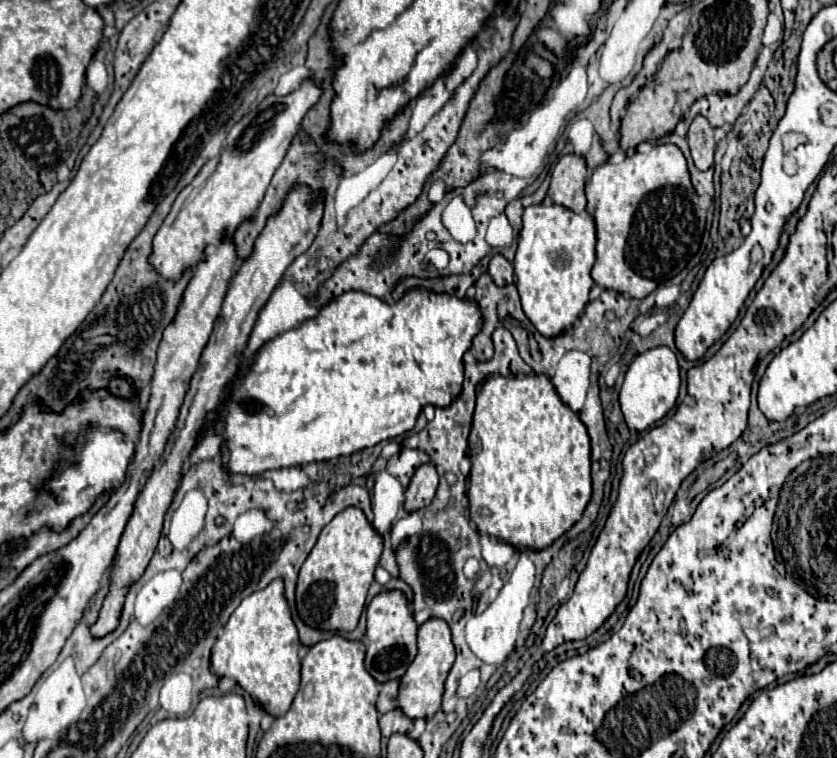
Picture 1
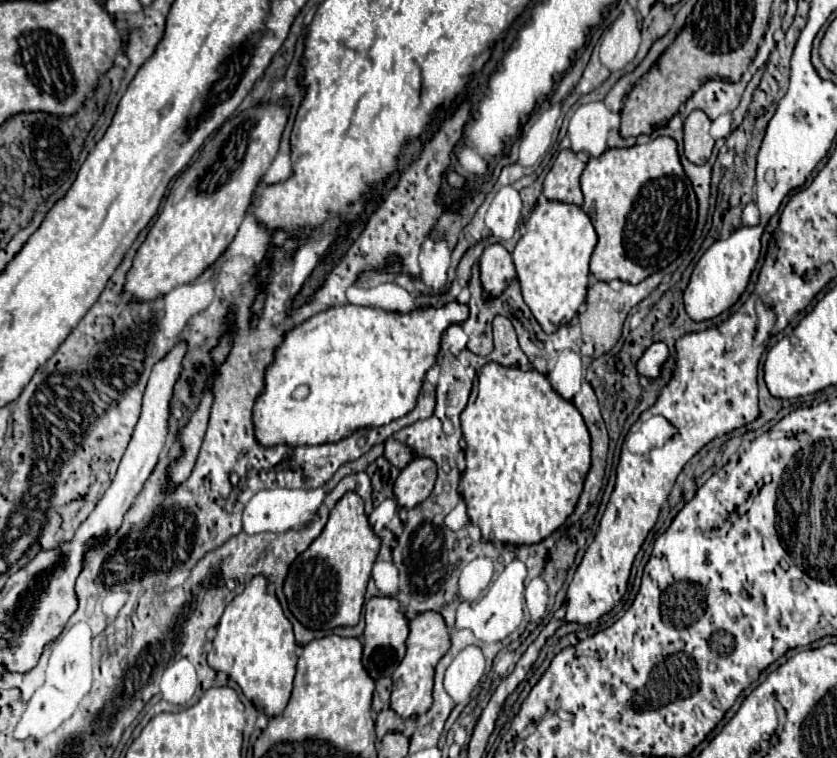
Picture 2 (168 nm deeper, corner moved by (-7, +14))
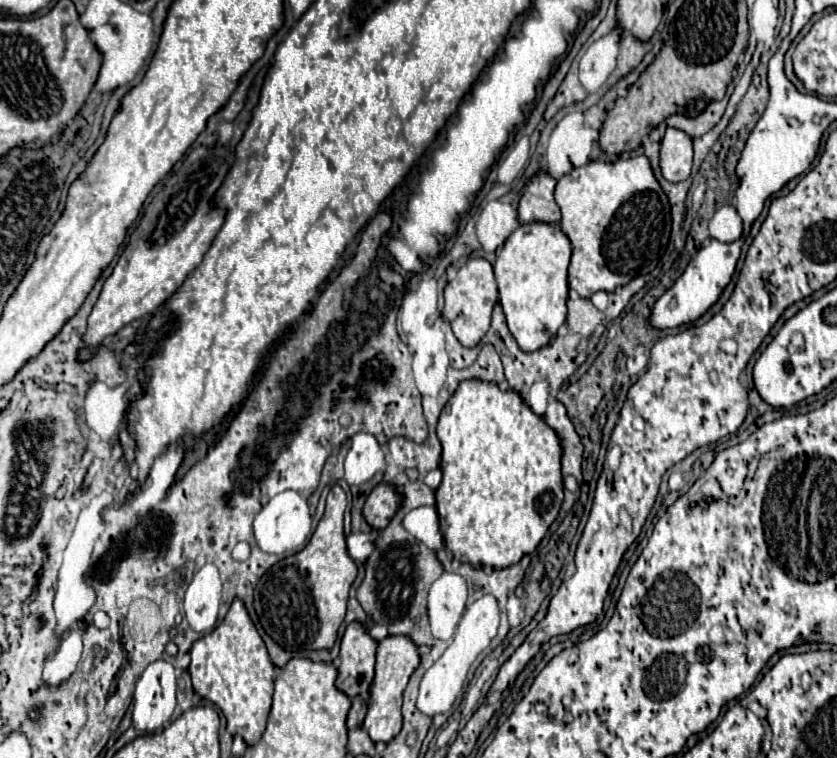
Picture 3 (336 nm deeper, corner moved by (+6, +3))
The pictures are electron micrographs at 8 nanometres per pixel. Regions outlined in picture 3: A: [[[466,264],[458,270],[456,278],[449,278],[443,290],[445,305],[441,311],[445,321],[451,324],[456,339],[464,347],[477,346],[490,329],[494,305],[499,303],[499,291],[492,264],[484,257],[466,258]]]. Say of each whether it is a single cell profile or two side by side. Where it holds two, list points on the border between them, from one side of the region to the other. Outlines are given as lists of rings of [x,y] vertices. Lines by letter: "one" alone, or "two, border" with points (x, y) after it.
A: one

